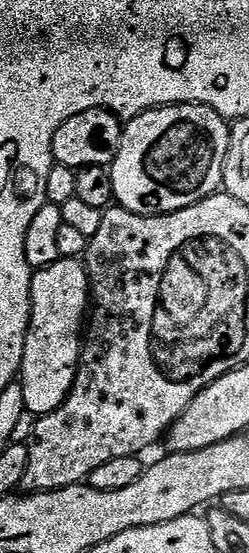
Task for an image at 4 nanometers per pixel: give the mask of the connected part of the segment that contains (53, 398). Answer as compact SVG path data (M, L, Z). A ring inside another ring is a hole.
M80 259L55 261L51 266L38 268L31 282L31 314L29 329L23 350L23 362L19 373L19 383L23 386L25 411L30 417L40 418L59 410L71 390L77 377L77 368L81 365L83 347L83 329L87 324L87 313L91 308L89 294L89 270Z

